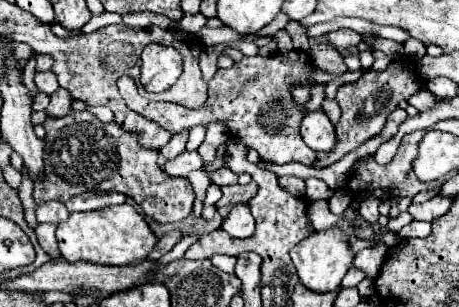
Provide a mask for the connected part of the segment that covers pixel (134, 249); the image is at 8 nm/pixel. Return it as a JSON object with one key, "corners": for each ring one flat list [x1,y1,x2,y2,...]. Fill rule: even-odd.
{"corners":[[128,203,104,207,96,211,84,211,84,213,70,213,68,221,58,223,56,229,58,249,64,259,68,261,94,261,102,265,130,265,140,259,146,259,146,255,154,249,158,243,156,235,146,225,144,217]]}

